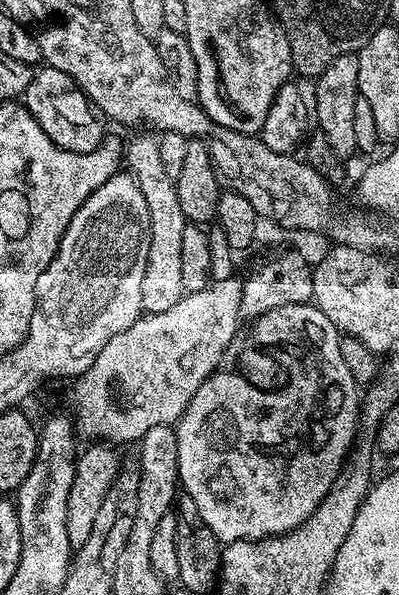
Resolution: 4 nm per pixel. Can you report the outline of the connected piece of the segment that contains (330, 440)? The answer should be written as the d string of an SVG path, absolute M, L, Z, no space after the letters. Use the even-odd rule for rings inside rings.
M315 304L278 306L255 317L251 324L255 347L267 352L280 365L283 375L292 379L292 404L268 404L272 416L244 416L248 428L224 428L224 404L190 402L175 425L179 487L188 491L187 499L194 502L201 522L224 546L239 540L282 536L306 522L340 476L360 423L362 396L342 358L342 333ZM304 324L312 324L308 336L304 336ZM304 348L316 348L316 376L312 376L312 368L304 372Z

